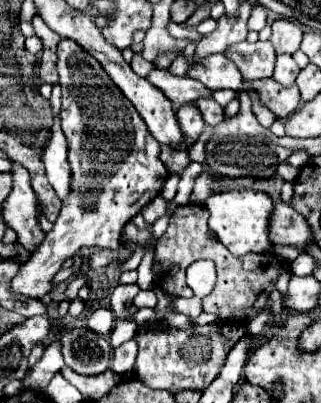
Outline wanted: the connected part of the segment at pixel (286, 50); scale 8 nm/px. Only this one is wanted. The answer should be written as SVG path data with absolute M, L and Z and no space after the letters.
M278 18L272 22L270 42L272 42L276 54L294 54L300 46L302 34L304 34L304 30L296 20Z

